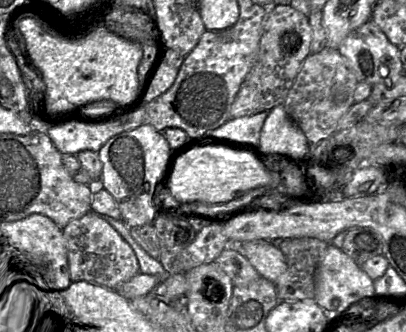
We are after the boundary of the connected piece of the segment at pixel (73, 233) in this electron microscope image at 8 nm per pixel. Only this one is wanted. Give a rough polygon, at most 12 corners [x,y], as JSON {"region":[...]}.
{"region":[[89,212],[62,229],[74,284],[117,290],[159,260],[123,222]]}

